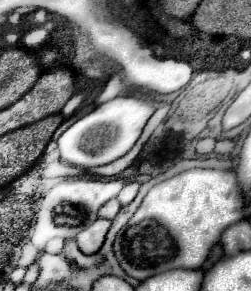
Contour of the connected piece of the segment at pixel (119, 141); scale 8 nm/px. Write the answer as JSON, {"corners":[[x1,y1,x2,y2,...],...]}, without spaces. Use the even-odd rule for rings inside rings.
{"corners":[[120,96,110,102,100,104,90,114,76,120,56,140,62,160,72,166,78,166,82,170,90,170,90,168,104,166,104,164,118,160,120,156,124,156,124,152,128,152,128,148,132,148,136,144,148,118,154,114,154,110,156,108,152,102,136,98,136,96]]}

